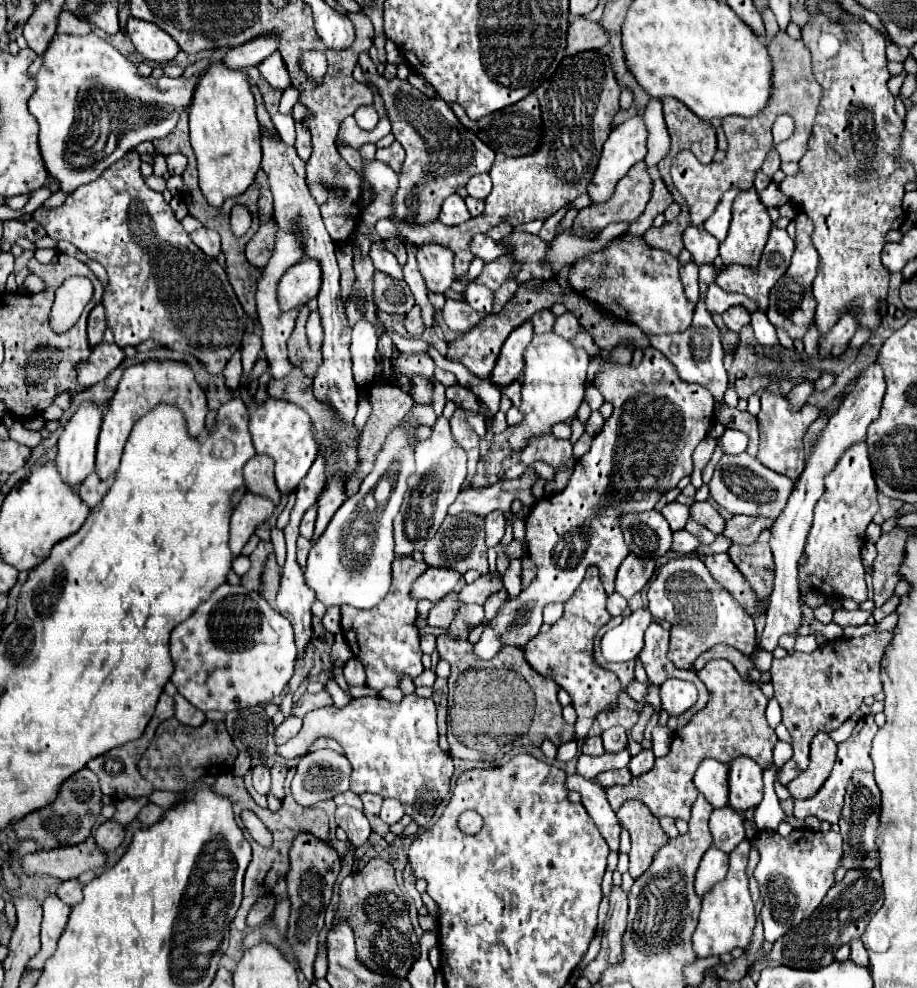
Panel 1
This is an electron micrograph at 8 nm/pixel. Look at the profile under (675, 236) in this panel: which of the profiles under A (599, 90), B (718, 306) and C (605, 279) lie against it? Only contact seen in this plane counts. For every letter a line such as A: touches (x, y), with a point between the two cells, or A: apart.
A: apart
B: apart
C: touches (657, 248)

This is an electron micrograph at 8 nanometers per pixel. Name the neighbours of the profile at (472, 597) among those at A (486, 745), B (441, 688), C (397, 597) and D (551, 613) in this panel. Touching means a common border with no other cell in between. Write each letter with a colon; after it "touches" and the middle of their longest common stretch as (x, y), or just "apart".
A: touches (472, 603)
B: apart
C: apart
D: apart

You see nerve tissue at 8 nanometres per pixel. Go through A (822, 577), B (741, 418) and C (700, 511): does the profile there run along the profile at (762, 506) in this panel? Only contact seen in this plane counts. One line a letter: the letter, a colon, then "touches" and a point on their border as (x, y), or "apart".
A: apart
B: touches (750, 454)
C: touches (714, 503)

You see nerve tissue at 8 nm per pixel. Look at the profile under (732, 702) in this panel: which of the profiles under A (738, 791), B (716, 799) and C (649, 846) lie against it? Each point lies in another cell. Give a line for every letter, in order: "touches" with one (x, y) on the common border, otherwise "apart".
A: touches (748, 758)
B: touches (697, 768)
C: touches (643, 803)

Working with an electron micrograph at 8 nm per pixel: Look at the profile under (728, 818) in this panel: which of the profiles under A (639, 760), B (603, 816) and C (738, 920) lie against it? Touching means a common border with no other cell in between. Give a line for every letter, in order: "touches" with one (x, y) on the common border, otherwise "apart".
A: apart
B: apart
C: touches (737, 845)

